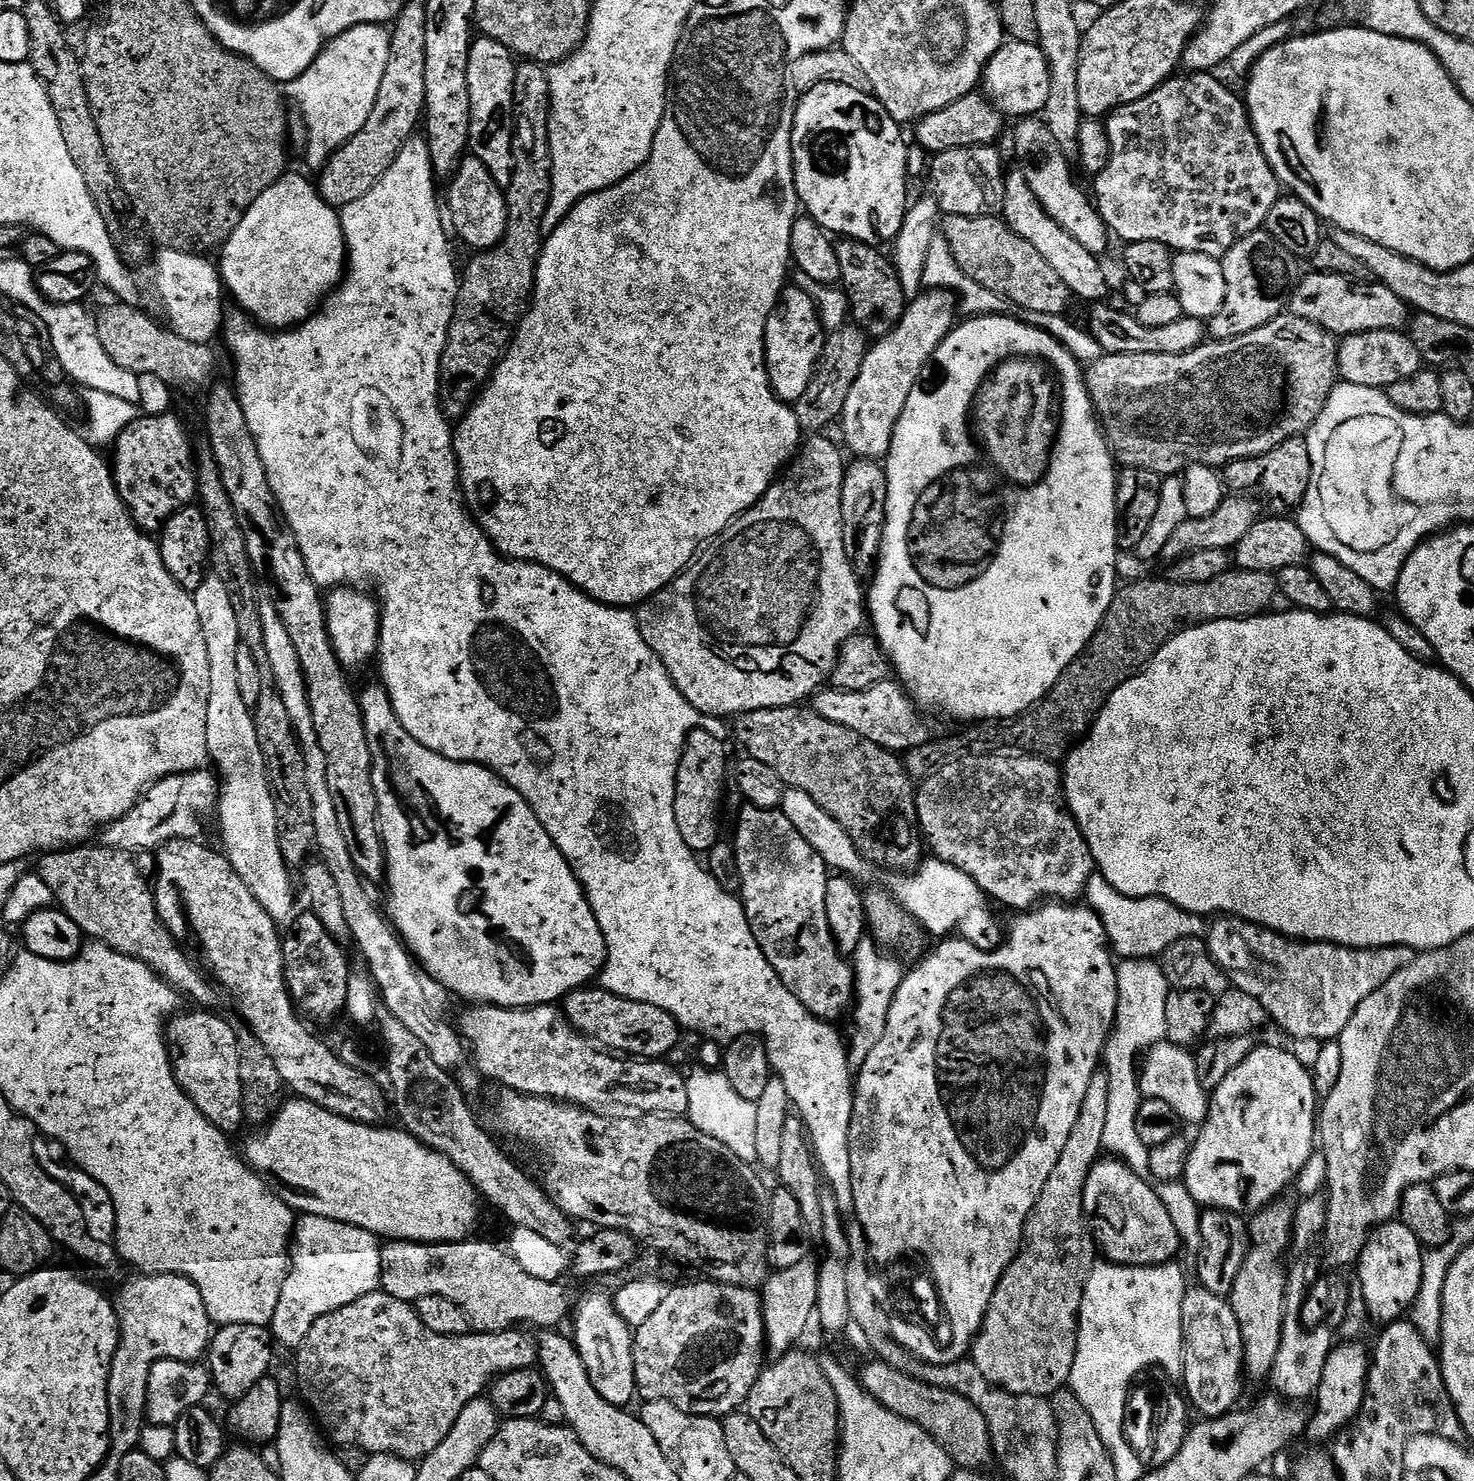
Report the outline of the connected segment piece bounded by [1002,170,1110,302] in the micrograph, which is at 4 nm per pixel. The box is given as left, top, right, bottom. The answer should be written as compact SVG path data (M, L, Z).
M1018 170L1009 171L1004 177L1002 218L1012 227L1014 234L1026 238L1026 242L1030 242L1030 246L1034 246L1038 254L1042 254L1042 258L1046 258L1046 262L1050 262L1050 266L1058 270L1058 278L1066 282L1066 286L1077 301L1100 302L1109 295L1101 261L1090 250L1086 250L1086 246L1082 246L1078 238L1070 238L1070 234L1066 234L1066 230L1062 230L1062 226L1058 226L1058 222L1054 222L1054 218L1046 214L1042 202L1038 202L1038 198L1034 196L1034 190L1030 190L1030 182L1026 182L1026 174Z

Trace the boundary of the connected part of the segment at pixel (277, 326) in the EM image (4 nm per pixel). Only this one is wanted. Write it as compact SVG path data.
M285 171L280 180L274 182L274 186L270 186L266 190L262 190L262 194L258 194L255 202L244 211L242 222L238 222L238 226L232 231L230 238L219 249L220 260L218 259L218 267L220 269L220 283L224 285L225 293L230 297L231 303L233 300L240 307L237 309L241 313L247 314L253 321L259 322L269 330L287 330L304 323L324 303L326 297L336 291L346 275L346 245L344 242L344 231L340 225L339 211L331 208L321 198L319 187L313 181L311 184L306 177L299 176L298 173L292 171Z

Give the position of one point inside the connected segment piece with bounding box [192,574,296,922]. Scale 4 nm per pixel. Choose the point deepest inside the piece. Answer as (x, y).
(248, 825)

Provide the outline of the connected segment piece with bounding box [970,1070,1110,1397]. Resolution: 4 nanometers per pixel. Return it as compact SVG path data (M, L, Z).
M1097 1070L1094 1078L1090 1078L1086 1098L1082 1098L1082 1110L1078 1110L1078 1122L1074 1122L1074 1130L1070 1130L1070 1139L1062 1150L1062 1158L1058 1158L1058 1166L1054 1166L1050 1178L1046 1178L1046 1186L1042 1186L1042 1194L1038 1194L1038 1202L1026 1222L1020 1253L1002 1274L994 1290L994 1298L990 1298L990 1306L986 1310L980 1332L972 1343L970 1358L978 1366L978 1370L990 1382L1007 1392L1051 1397L1071 1381L1078 1350L1082 1294L1086 1290L1092 1268L1098 1263L1096 1241L1088 1230L1088 1217L1084 1214L1084 1187L1090 1170L1104 1152L1102 1134L1106 1134L1109 1099L1108 1076L1104 1071Z

